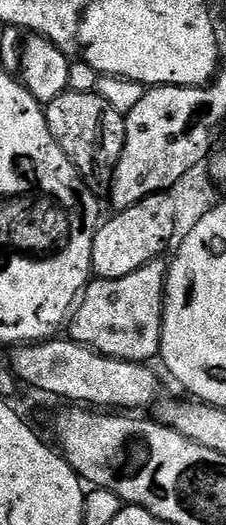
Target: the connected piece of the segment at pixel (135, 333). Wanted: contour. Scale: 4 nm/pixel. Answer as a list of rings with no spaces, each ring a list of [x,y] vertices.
[[[159,258],[140,266],[140,270],[132,274],[124,274],[124,278],[91,279],[68,321],[69,339],[101,356],[117,360],[150,362],[153,356],[155,359],[162,347],[162,307],[167,267],[167,261]]]

